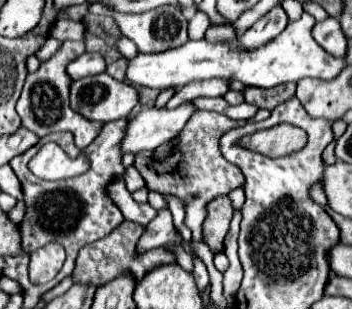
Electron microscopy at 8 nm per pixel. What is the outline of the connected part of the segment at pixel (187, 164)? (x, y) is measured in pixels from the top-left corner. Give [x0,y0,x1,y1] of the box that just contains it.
[134,111,244,241]

